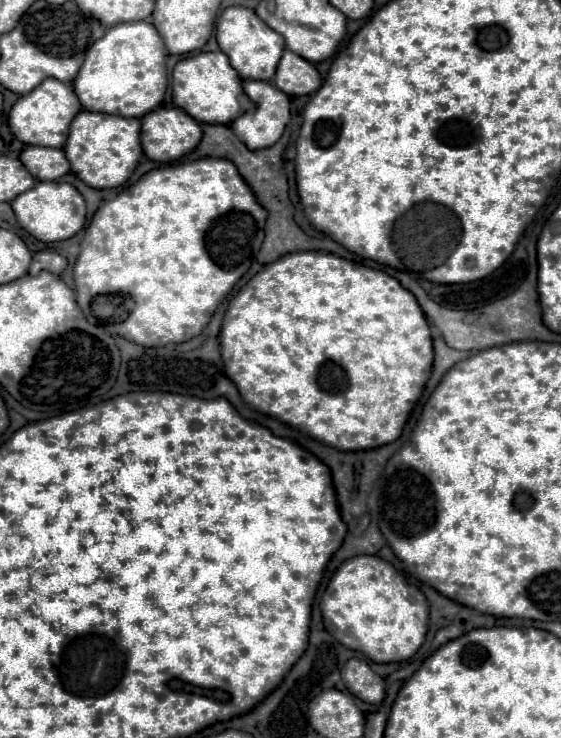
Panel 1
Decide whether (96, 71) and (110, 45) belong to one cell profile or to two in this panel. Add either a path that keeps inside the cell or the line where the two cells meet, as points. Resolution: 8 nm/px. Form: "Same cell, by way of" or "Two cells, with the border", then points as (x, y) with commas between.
Same cell, by way of (99, 74)

